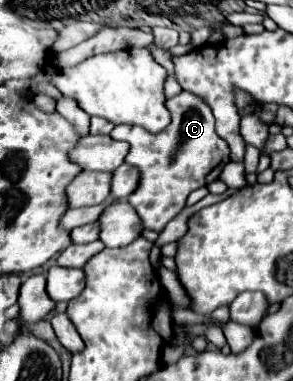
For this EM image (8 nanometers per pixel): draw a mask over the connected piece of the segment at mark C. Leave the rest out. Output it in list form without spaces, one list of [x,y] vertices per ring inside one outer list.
[[[181,92],[181,94],[167,100],[167,108],[169,108],[173,120],[159,134],[147,134],[143,128],[131,128],[127,124],[119,124],[111,132],[111,136],[115,140],[125,140],[125,142],[131,144],[131,150],[129,150],[125,162],[133,164],[133,166],[137,166],[141,170],[141,184],[129,196],[129,204],[137,210],[137,214],[143,220],[145,228],[155,230],[155,232],[161,232],[165,228],[165,224],[169,220],[173,220],[185,208],[185,200],[193,190],[197,190],[201,186],[209,186],[211,182],[219,180],[223,166],[231,161],[227,143],[215,131],[213,112],[201,98],[193,96],[191,92]]]

